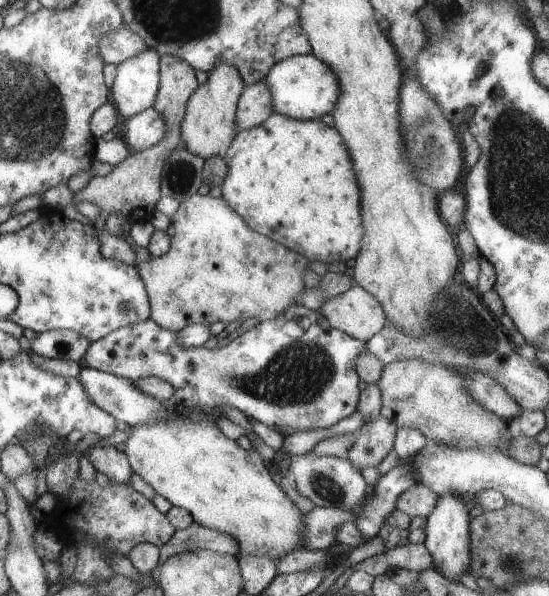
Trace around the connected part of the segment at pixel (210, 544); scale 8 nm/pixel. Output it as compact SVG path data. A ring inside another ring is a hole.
M193 523L186 529L176 530L175 535L162 548L159 548L160 564L158 564L157 570L160 570L164 560L168 560L174 554L202 549L216 551L220 554L230 554L235 557L240 552L238 540L232 538L230 534L224 534L224 532Z

